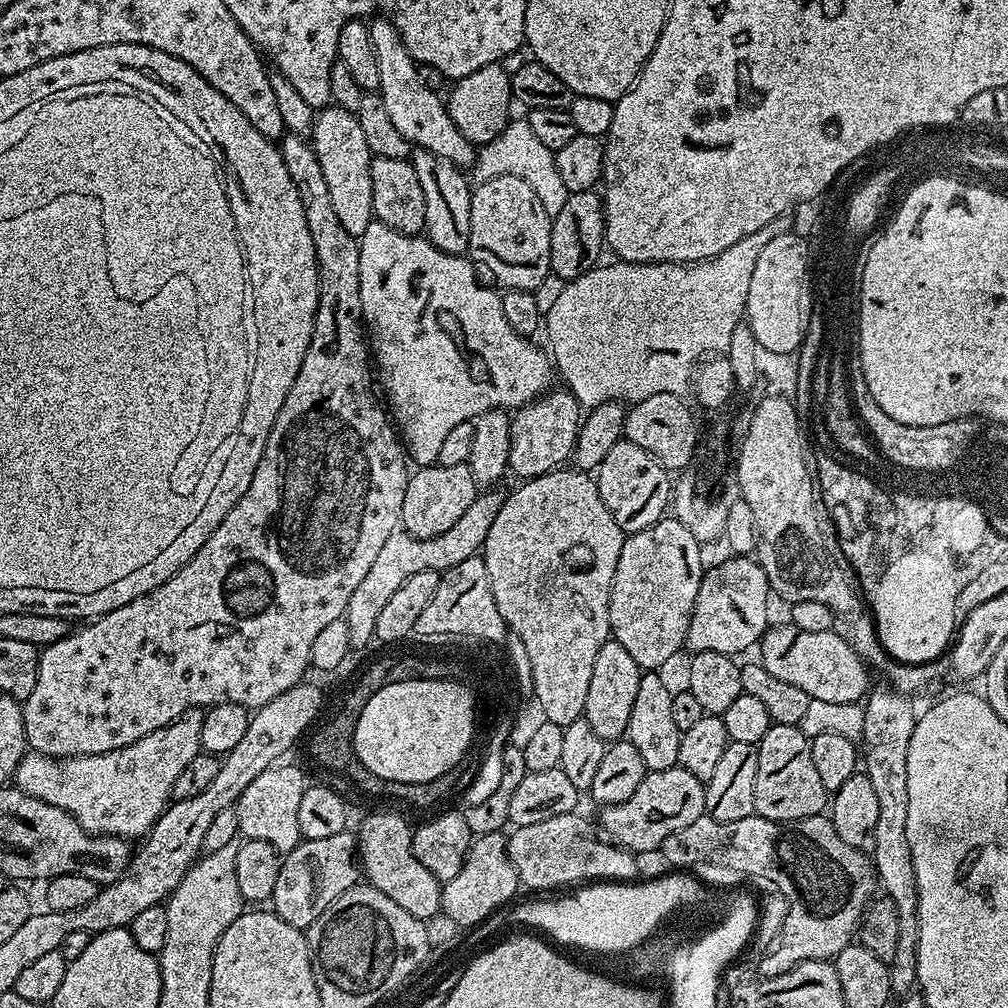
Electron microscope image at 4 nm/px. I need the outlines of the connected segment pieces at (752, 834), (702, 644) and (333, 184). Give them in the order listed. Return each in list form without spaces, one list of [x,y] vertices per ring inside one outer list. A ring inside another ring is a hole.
[[[705,814],[690,822],[690,826],[682,826],[682,830],[670,834],[662,855],[672,863],[673,869],[691,869],[705,885],[714,888],[739,887],[746,878],[753,889],[758,888],[761,900],[756,931],[742,960],[732,964],[728,974],[740,984],[786,974],[803,960],[831,961],[846,945],[853,943],[858,921],[873,899],[872,891],[878,888],[878,873],[871,859],[854,846],[848,846],[836,833],[831,819],[824,814],[783,822],[753,814],[733,824]],[[832,914],[842,914],[841,921],[833,921]]]
[[[735,554],[727,557],[721,564],[716,564],[707,569],[698,586],[698,598],[694,602],[694,610],[690,618],[690,630],[686,648],[689,653],[697,652],[717,652],[727,656],[739,657],[739,652],[744,652],[747,648],[755,649],[763,638],[764,633],[770,627],[768,621],[768,596],[770,589],[768,579],[762,570],[759,559],[752,556],[738,556]]]
[[[335,106],[323,109],[316,117],[310,143],[318,154],[326,186],[330,186],[330,202],[338,213],[342,227],[345,228],[346,234],[360,237],[366,226],[374,222],[370,190],[370,166],[374,157],[366,146],[366,138],[362,134],[362,126],[358,126],[356,114]]]

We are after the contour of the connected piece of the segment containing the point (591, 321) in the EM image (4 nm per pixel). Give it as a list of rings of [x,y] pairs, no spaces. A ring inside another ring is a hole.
[[[780,216],[774,222],[762,226],[762,230],[754,230],[754,234],[746,234],[742,242],[734,242],[730,250],[722,250],[709,260],[699,260],[697,264],[625,264],[616,262],[613,268],[599,269],[600,280],[595,280],[595,275],[589,274],[580,277],[578,280],[567,281],[558,294],[554,306],[546,313],[546,332],[548,328],[548,344],[551,359],[554,361],[554,368],[557,373],[564,375],[567,387],[574,394],[577,402],[580,403],[581,409],[591,410],[602,406],[608,400],[617,402],[635,402],[654,398],[654,394],[674,394],[675,396],[684,396],[685,393],[693,387],[694,377],[698,372],[698,365],[705,358],[713,354],[727,353],[730,346],[731,334],[734,328],[745,319],[746,309],[748,306],[748,295],[750,294],[750,277],[754,274],[754,262],[758,262],[758,254],[762,254],[762,246],[770,243],[770,238],[778,238],[778,234],[786,234],[790,231],[790,222],[788,216]]]

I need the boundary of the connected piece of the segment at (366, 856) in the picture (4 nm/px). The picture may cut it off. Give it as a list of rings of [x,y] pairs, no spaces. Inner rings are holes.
[[[376,812],[360,824],[358,831],[358,864],[366,875],[367,883],[372,884],[386,898],[398,902],[406,914],[428,922],[431,916],[442,912],[442,882],[414,858],[412,849],[413,829],[396,812]]]

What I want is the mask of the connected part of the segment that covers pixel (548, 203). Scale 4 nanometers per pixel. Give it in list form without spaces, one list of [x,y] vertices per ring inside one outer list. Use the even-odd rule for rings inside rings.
[[[524,118],[513,119],[495,139],[483,145],[477,151],[476,162],[470,169],[471,179],[476,182],[517,174],[522,174],[524,181],[536,189],[538,202],[542,202],[548,216],[558,215],[562,206],[566,206],[570,193],[566,182],[562,182],[562,174],[558,172],[556,154],[531,132],[528,121]]]

